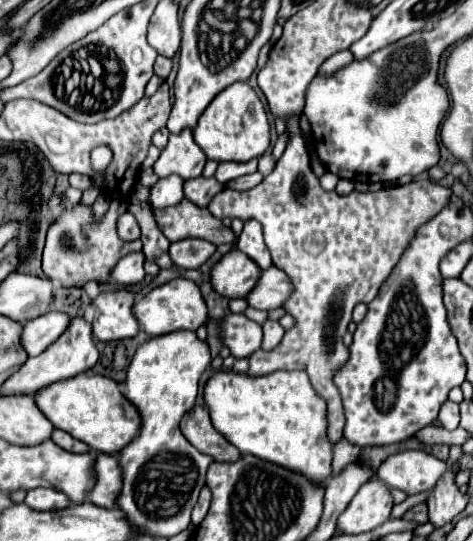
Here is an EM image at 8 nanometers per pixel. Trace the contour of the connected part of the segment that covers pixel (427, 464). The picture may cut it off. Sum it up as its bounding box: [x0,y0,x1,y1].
[377,451,447,495]

